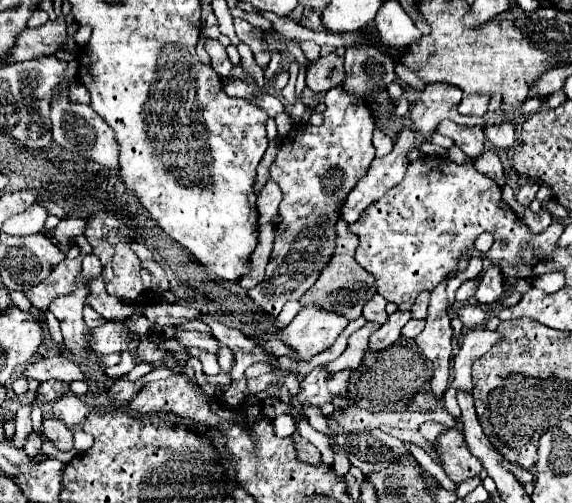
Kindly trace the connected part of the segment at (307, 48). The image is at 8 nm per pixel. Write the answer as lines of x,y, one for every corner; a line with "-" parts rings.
301,41
301,49
308,61
314,61
320,56
320,46
313,41

